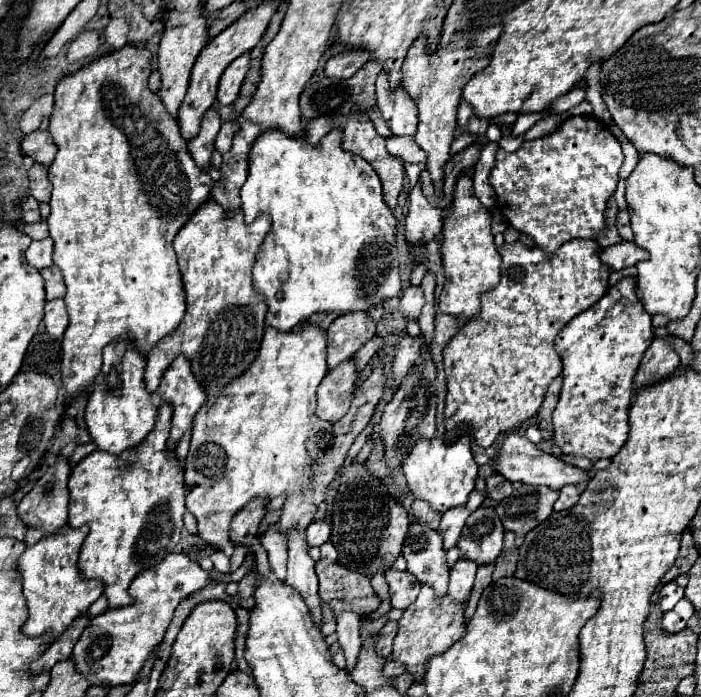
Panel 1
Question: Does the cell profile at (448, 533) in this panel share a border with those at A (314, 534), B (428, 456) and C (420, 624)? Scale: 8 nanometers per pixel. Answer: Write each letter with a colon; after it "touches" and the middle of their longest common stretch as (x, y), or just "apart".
A: apart
B: touches (462, 504)
C: apart

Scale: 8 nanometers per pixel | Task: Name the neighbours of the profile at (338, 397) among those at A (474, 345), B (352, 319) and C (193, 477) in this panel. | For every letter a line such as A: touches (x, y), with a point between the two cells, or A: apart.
A: apart
B: touches (341, 362)
C: touches (316, 402)

